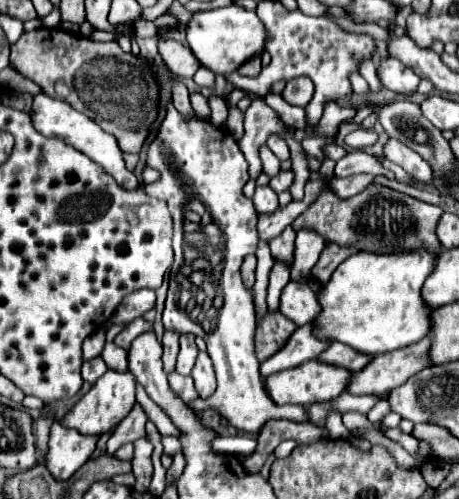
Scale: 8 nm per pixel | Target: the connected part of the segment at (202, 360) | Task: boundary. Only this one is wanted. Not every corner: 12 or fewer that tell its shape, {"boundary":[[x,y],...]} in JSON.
{"boundary":[[199,351],[191,377],[201,399],[207,399],[217,383],[213,363]]}

